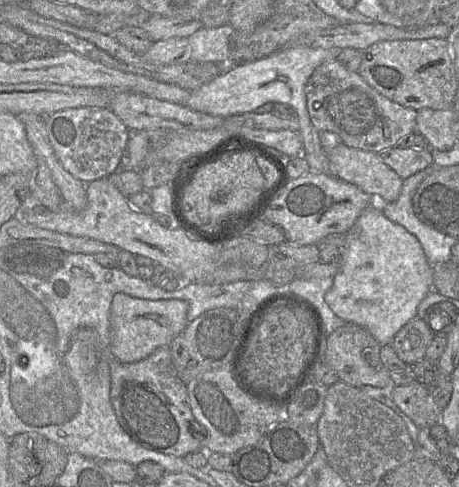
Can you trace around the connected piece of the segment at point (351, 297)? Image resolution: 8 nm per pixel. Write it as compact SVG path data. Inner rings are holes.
M377 201L360 214L345 235L343 258L325 301L347 323L366 328L381 345L391 344L395 334L417 317L419 304L433 289L433 265L428 261L419 240L403 226L388 219L377 206Z

